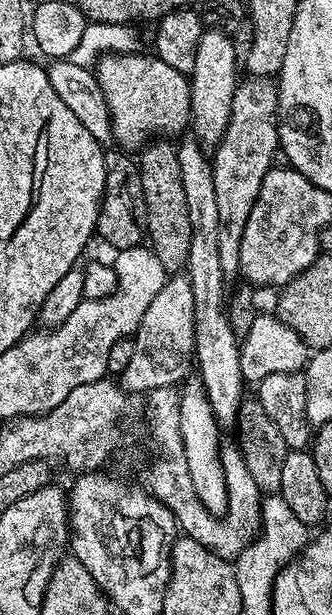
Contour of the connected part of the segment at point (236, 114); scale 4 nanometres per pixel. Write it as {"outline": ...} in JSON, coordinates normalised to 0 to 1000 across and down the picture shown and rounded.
{"outline":[[[747,125],[714,133],[705,164],[693,171],[693,197],[681,203],[681,216],[645,242],[651,259],[636,263],[645,288],[645,320],[657,327],[657,426],[669,429],[678,455],[699,457],[723,447],[723,413],[729,411],[729,379],[741,372],[741,359],[753,359],[753,346],[777,327],[777,314],[789,307],[789,294],[801,294],[801,281],[816,278],[831,263],[831,249],[843,244],[843,143],[819,128]]]}

